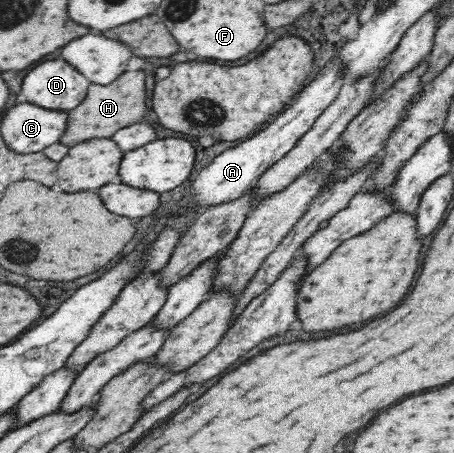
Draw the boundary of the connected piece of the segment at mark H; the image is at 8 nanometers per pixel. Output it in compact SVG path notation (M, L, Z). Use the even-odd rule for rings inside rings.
M126 72L124 76L120 76L120 80L108 86L92 84L84 104L68 112L68 126L66 126L64 136L60 138L60 144L72 148L84 140L111 138L120 128L140 122L144 114L146 114L146 92L144 92L144 74L142 72Z

